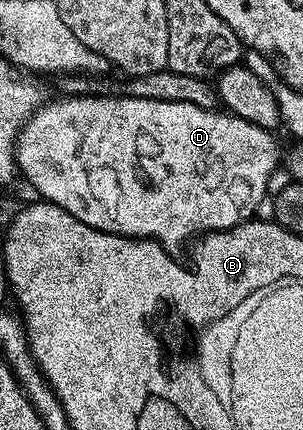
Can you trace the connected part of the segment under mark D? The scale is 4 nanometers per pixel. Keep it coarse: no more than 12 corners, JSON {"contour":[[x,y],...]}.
{"contour":[[61,96],[16,167],[168,253],[255,218],[276,133],[219,108]]}

